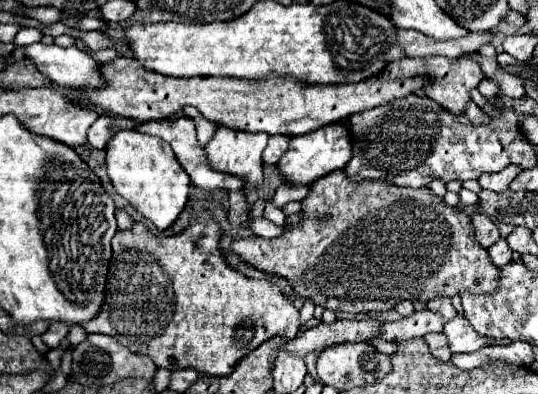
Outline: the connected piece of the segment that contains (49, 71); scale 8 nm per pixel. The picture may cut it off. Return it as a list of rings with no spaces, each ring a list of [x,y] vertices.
[[[29,44],[23,46],[25,58],[51,82],[61,88],[81,88],[81,86],[103,86],[99,78],[99,62],[81,52],[79,48],[61,48],[57,44]]]

